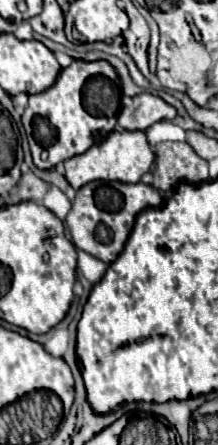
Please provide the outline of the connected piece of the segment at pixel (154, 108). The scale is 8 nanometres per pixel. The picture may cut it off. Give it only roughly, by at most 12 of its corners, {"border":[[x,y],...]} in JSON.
{"border":[[155,94],[133,96],[119,114],[125,130],[173,120],[175,108]]}

